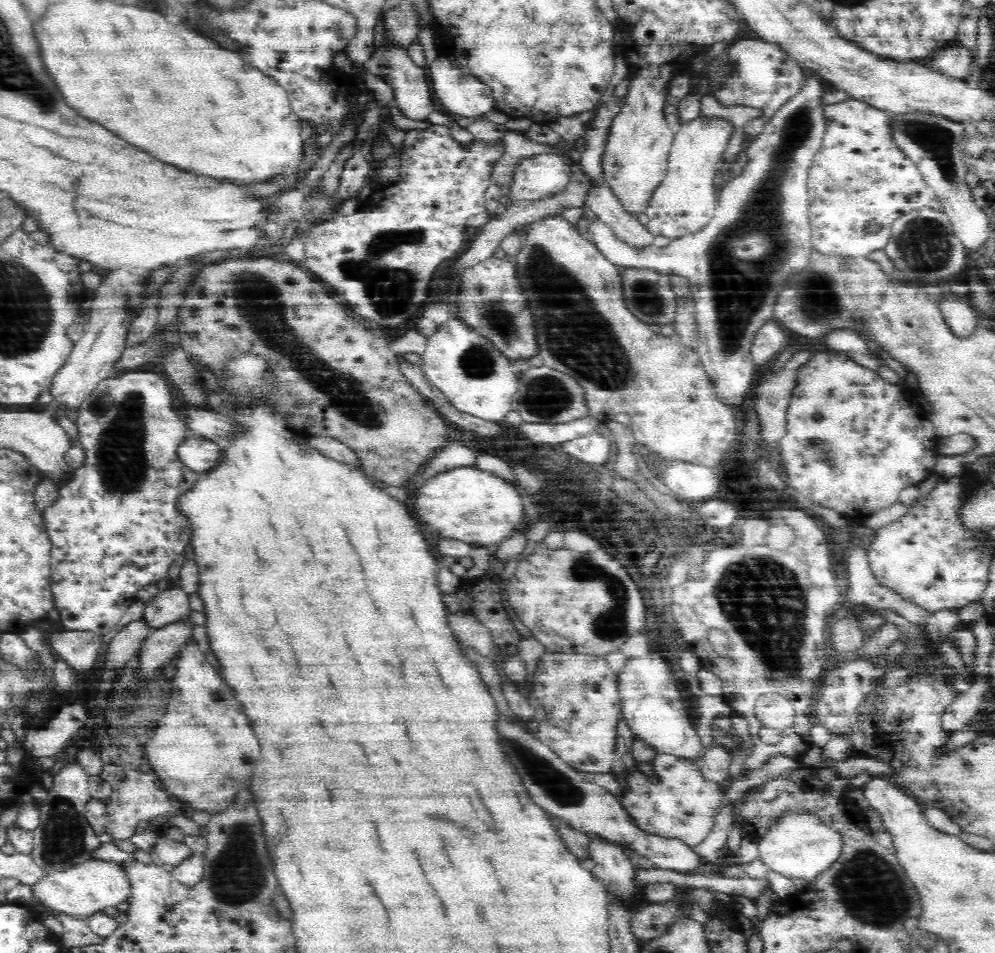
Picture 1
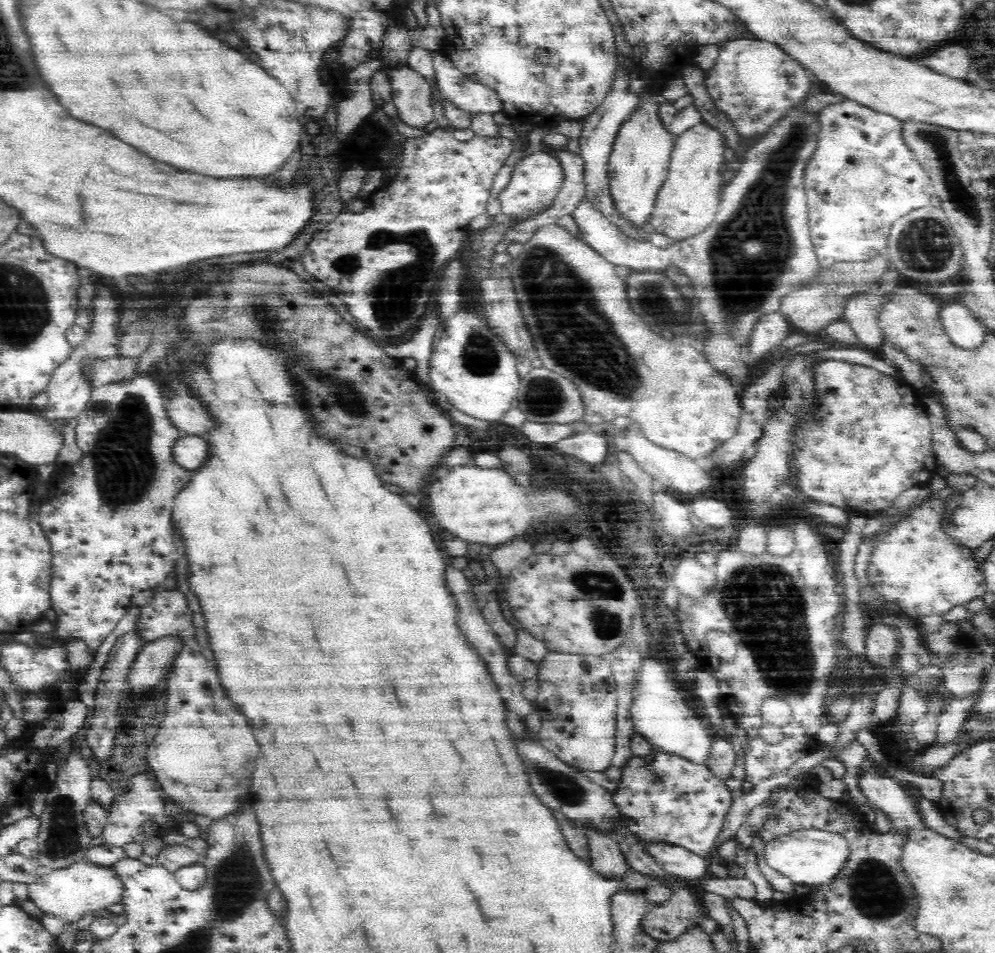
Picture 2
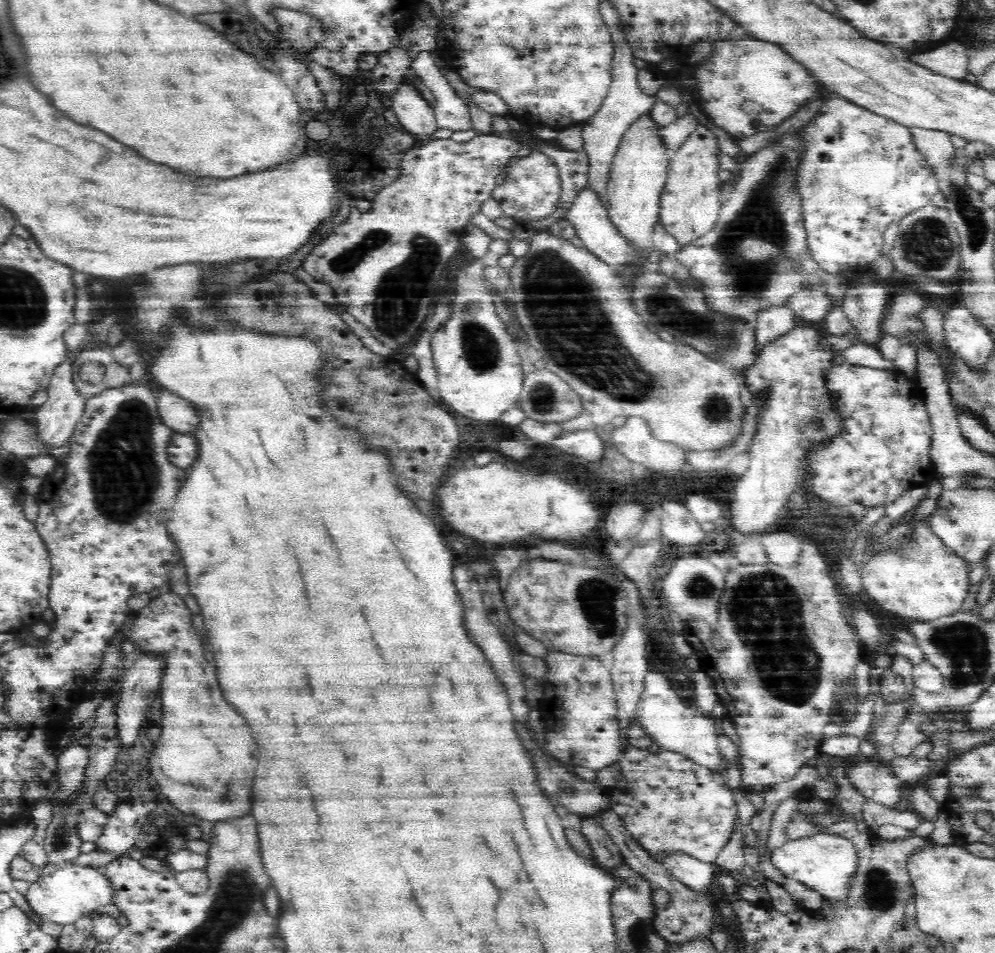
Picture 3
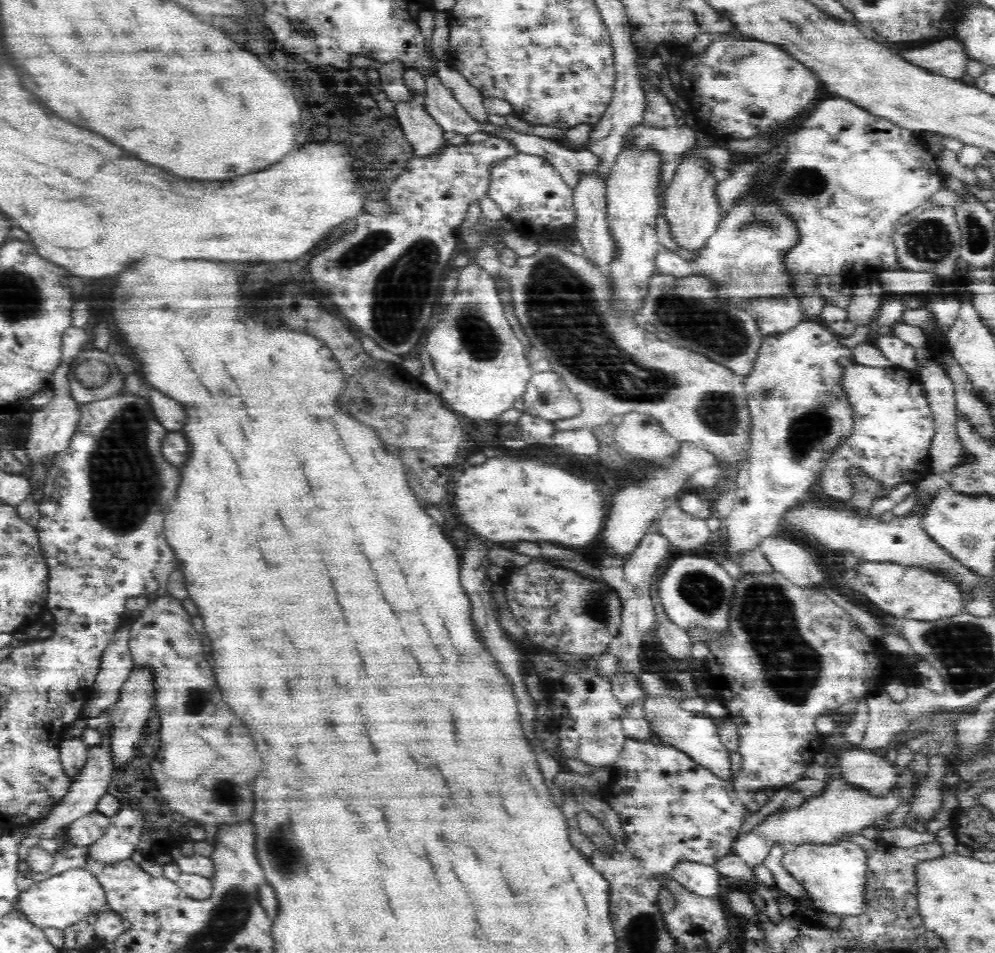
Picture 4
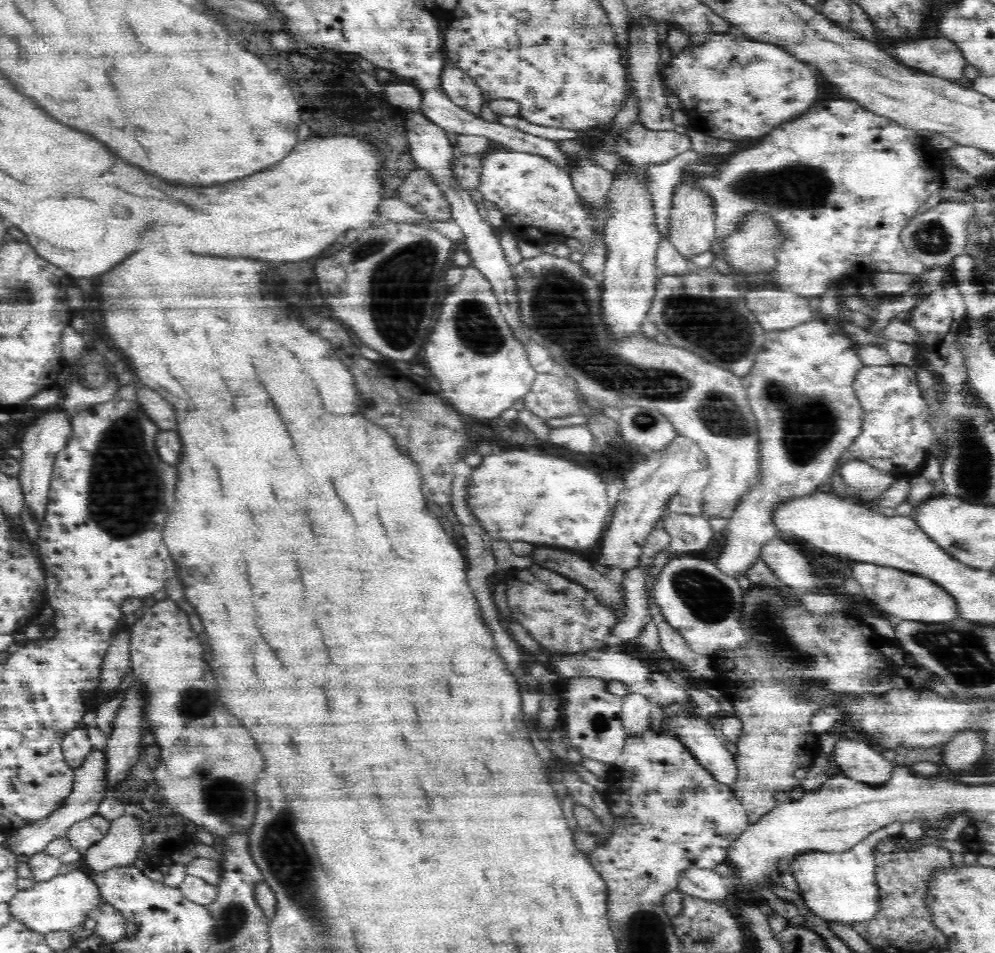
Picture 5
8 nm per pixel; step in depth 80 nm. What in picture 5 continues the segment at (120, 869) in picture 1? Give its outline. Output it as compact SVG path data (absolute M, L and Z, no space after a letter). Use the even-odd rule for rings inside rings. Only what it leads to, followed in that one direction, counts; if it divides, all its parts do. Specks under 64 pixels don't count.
M84 870L61 872L52 878L38 880L30 888L18 891L18 894L9 900L12 916L20 918L36 932L50 932L50 930L67 930L82 926L90 916L90 911L101 908L103 896L99 886Z

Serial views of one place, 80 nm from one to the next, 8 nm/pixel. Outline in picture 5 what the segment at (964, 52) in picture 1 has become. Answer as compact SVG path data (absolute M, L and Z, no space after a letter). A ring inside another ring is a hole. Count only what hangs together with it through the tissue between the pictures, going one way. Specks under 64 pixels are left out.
M936 38L911 42L895 48L894 57L932 76L942 76L952 81L964 76L968 62L953 40Z

